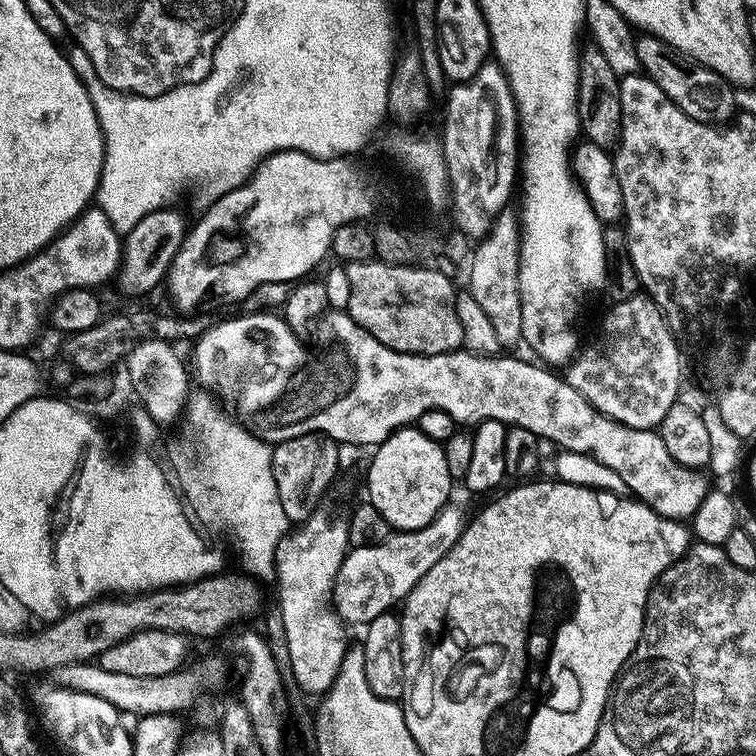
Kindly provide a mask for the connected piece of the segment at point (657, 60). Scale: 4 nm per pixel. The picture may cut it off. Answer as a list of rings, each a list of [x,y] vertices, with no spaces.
[[[640,34],[635,37],[635,42],[643,75],[649,76],[660,87],[662,94],[666,94],[666,98],[682,110],[682,114],[690,114],[690,118],[703,124],[717,126],[727,125],[737,115],[738,96],[733,85],[714,70],[699,67],[695,60],[676,51],[657,36]]]

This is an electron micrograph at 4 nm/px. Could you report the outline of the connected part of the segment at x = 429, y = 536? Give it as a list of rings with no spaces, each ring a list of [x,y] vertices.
[[[449,502],[429,524],[418,530],[396,530],[381,544],[353,547],[345,552],[336,581],[332,583],[332,606],[336,615],[345,625],[367,626],[378,614],[393,611],[410,595],[426,570],[456,545],[465,523],[463,510],[455,502]]]

